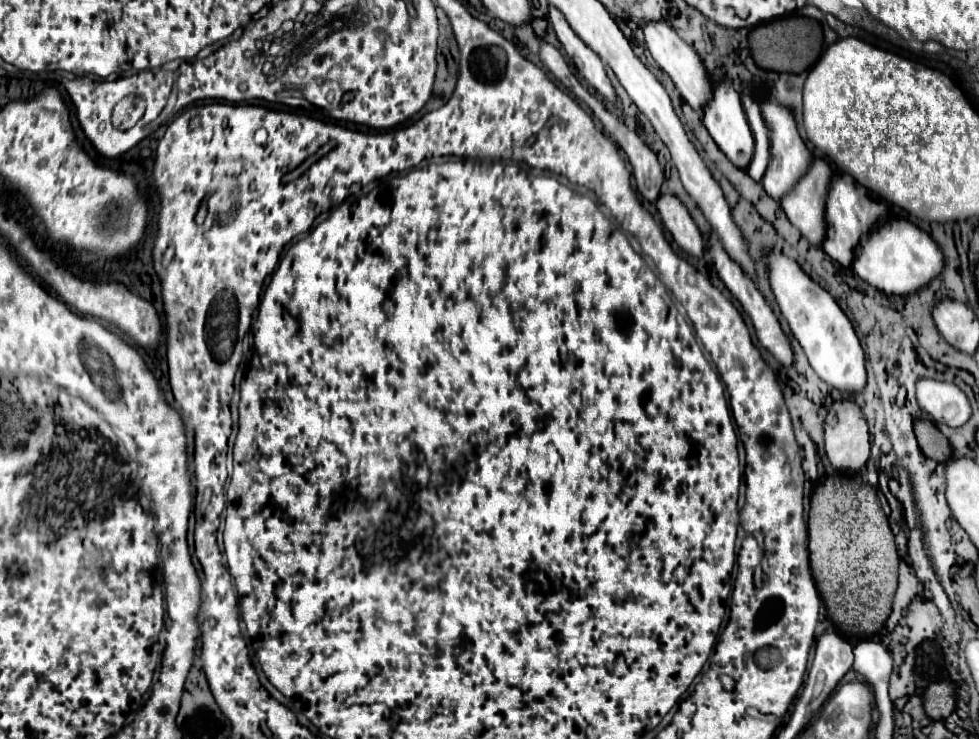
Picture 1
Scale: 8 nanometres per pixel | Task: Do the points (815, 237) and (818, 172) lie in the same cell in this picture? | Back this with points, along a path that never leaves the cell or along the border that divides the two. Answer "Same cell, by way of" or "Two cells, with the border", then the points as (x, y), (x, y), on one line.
Same cell, by way of (817, 205)

